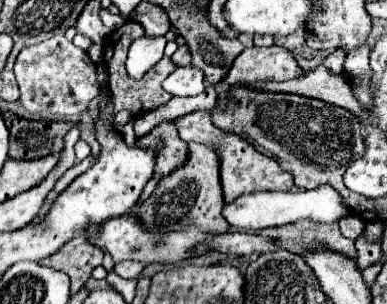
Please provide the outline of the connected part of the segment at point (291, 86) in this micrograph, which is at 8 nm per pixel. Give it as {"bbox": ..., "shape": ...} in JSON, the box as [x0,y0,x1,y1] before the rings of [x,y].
{"bbox":[253,65,361,113],"shape":[[[319,65],[317,69],[309,71],[305,77],[293,79],[293,81],[283,81],[283,83],[253,83],[253,87],[265,89],[265,91],[283,91],[283,93],[297,93],[297,95],[305,95],[305,97],[313,97],[313,99],[321,99],[327,101],[331,105],[339,105],[343,109],[349,109],[353,113],[359,113],[361,107],[355,101],[353,89],[347,83],[345,75],[333,75],[331,71],[327,71],[323,65]]]}

